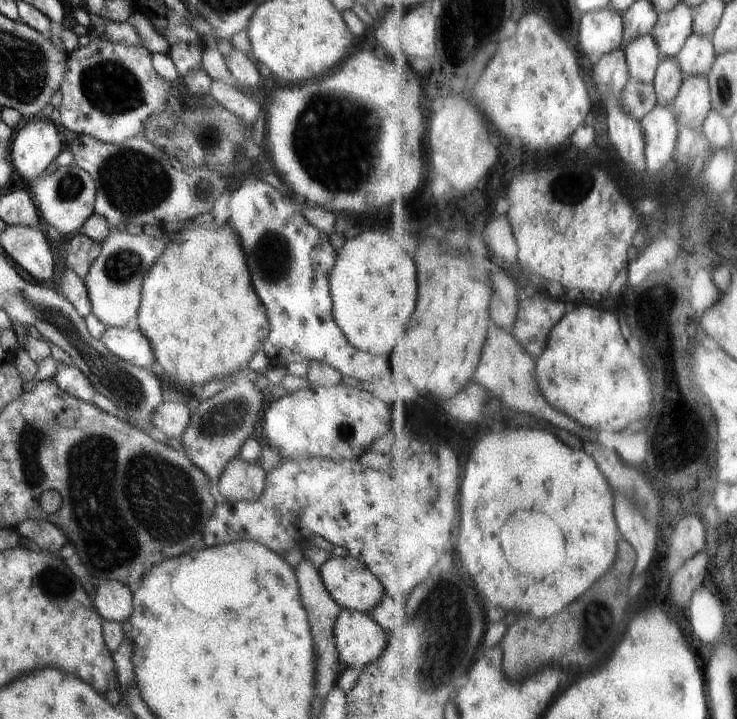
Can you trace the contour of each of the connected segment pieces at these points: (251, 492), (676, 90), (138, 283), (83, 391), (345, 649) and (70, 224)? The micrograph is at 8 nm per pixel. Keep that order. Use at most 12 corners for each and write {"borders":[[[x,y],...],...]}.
{"borders":[[[236,456],[213,486],[220,500],[256,501],[262,463]],[[663,58],[654,80],[659,104],[674,106],[685,79],[677,58]],[[110,228],[84,278],[92,313],[138,330],[164,240]],[[59,365],[53,380],[77,400],[94,403],[95,389],[74,365]],[[343,609],[333,631],[338,662],[376,661],[387,633],[369,614]],[[78,166],[32,184],[45,224],[78,234],[95,214],[95,185]]]}

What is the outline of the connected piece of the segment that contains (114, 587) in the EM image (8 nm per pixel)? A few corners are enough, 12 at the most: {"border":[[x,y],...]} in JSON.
{"border":[[117,581],[96,582],[102,620],[125,624],[133,594]]}

